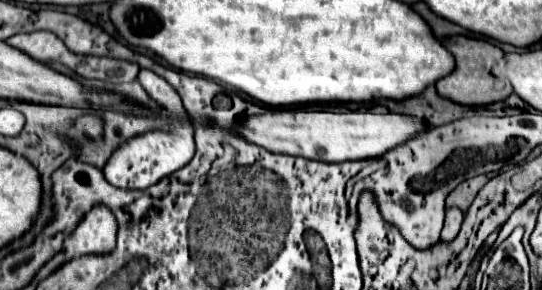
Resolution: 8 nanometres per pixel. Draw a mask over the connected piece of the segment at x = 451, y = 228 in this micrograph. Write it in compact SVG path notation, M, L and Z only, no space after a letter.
M448 207L446 209L446 221L444 221L444 229L442 229L442 241L452 241L462 225L462 211L458 207Z

